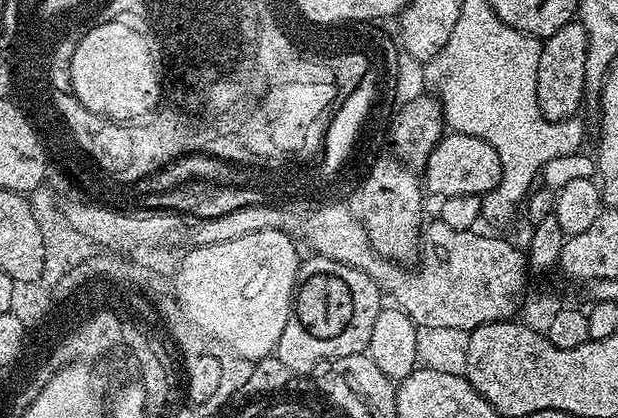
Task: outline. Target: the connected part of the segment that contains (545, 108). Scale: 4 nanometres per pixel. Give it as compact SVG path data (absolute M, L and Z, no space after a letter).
M578 19L566 23L554 35L543 38L538 59L538 107L548 121L568 123L580 109L584 101L586 79L586 47L588 36L586 27Z

